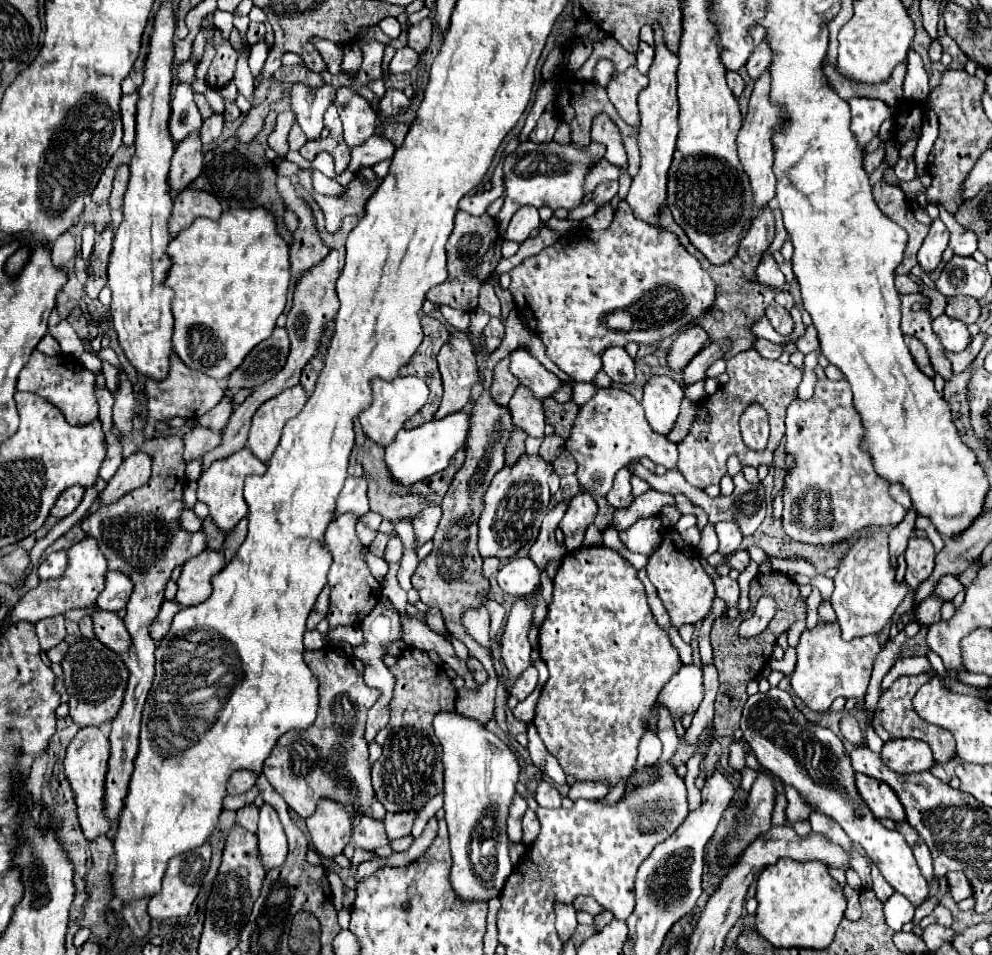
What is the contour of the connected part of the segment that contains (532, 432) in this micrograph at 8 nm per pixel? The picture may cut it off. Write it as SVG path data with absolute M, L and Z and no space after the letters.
M522 384L516 388L508 410L512 414L514 426L522 428L528 432L528 436L534 438L544 438L544 410L542 410L542 400L536 400L528 388Z

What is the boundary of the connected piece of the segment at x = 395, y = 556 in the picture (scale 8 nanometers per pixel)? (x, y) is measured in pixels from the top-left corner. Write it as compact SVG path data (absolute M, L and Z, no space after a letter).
M394 536L390 538L388 546L386 546L386 554L384 554L384 560L386 562L398 562L400 556L404 552L404 544L400 544L400 536Z

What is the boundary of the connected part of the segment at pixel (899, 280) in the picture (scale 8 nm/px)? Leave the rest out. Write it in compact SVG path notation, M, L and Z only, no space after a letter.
M896 276L896 290L900 294L916 294L916 292L920 292L918 284L910 276Z

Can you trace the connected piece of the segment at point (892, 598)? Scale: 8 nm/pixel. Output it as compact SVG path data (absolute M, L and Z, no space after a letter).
M862 534L840 560L838 574L834 576L834 592L830 602L842 628L842 638L850 640L856 636L878 634L892 620L898 604L906 594L908 586L904 582L896 582L896 570L892 568L888 552L888 534Z

